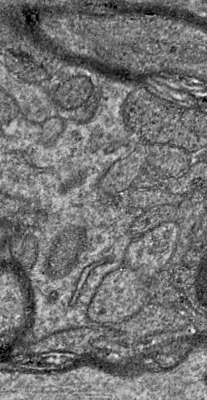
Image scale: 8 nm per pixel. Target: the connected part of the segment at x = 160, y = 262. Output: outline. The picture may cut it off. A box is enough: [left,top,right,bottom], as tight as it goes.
[124,221,179,275]

